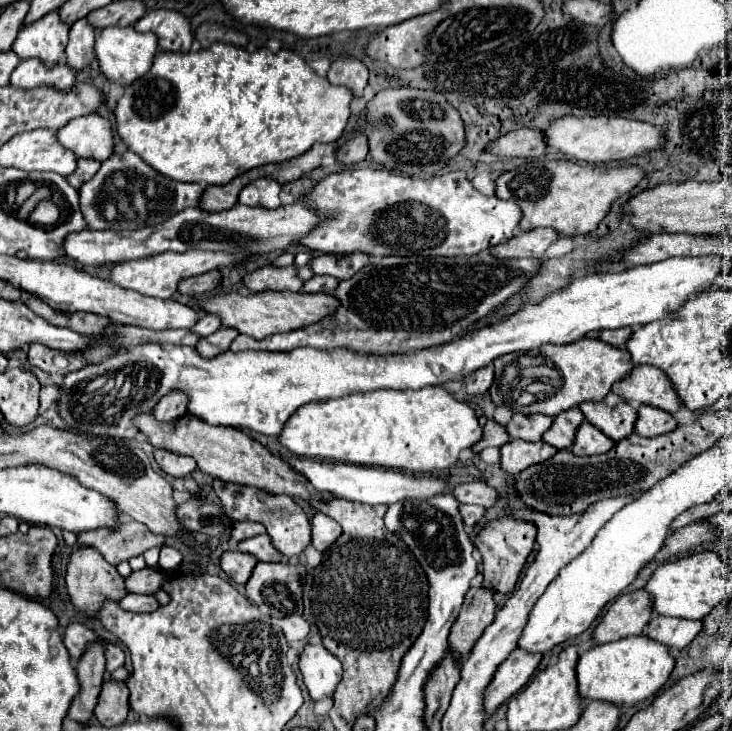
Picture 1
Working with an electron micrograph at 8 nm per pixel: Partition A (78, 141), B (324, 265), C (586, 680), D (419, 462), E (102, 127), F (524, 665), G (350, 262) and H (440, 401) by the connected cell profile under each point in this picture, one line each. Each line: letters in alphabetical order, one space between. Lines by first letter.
A E
B G
C
D H
F

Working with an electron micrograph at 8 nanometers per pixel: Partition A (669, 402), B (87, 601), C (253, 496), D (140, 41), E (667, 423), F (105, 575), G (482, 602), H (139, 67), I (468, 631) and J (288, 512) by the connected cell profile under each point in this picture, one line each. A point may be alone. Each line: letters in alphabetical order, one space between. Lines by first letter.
A
B F
C J
D H
E
G I

